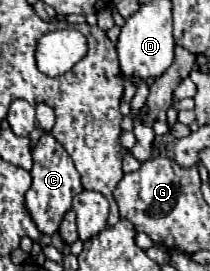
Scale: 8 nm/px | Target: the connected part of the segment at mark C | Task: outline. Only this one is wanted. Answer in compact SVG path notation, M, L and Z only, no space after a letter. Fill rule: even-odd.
M45 133L35 151L33 151L33 169L31 169L31 177L33 177L33 185L25 195L25 203L27 209L33 217L33 221L37 223L41 233L53 235L59 229L59 223L63 219L63 215L71 209L71 201L73 197L83 191L80 174L77 173L73 159L69 157L69 153L63 149L61 143L57 143L55 137L51 137L51 133Z

